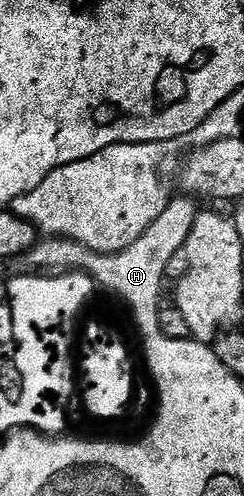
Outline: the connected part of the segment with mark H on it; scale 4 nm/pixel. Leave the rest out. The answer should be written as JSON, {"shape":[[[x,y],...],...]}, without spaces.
{"shape":[[[170,198],[167,209],[163,209],[159,221],[155,221],[151,229],[147,229],[147,233],[143,233],[143,237],[139,237],[139,241],[135,241],[126,251],[117,251],[114,255],[91,251],[73,239],[53,237],[45,243],[42,242],[37,245],[37,255],[41,255],[39,276],[66,275],[76,272],[80,267],[92,271],[105,285],[121,291],[135,305],[139,321],[143,323],[147,347],[155,347],[155,344],[163,349],[173,347],[178,340],[167,338],[159,326],[158,313],[163,305],[161,289],[163,281],[166,282],[167,279],[167,261],[171,261],[175,253],[185,250],[185,242],[199,214],[199,207],[196,207],[198,204],[192,198],[180,198]]]}

